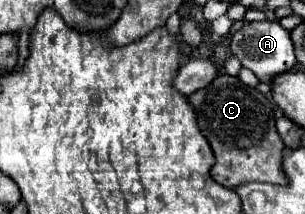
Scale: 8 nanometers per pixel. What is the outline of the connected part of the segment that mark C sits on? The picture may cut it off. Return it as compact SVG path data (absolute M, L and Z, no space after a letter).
M220 75L214 79L212 85L192 93L190 103L198 115L198 125L200 131L204 133L204 137L208 139L214 155L216 155L216 165L212 167L212 179L222 183L224 187L240 187L244 183L254 183L254 181L264 181L264 183L278 183L278 185L286 185L288 179L282 171L282 151L284 151L284 143L276 131L276 119L274 119L274 109L272 109L272 101L258 93L252 87L244 85L238 77L230 77L230 75Z

